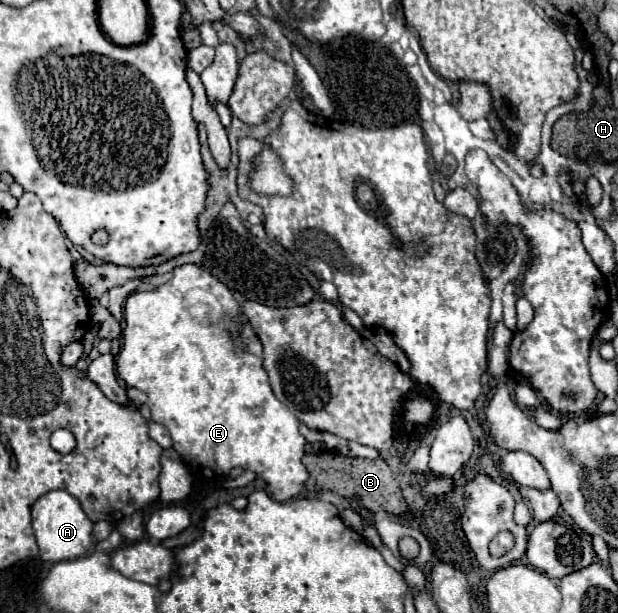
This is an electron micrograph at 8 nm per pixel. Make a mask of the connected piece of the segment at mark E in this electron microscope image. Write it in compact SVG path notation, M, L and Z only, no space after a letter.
M182 264L172 272L170 282L148 292L134 292L126 300L126 330L122 332L124 342L116 360L120 378L126 386L148 394L146 404L152 420L168 428L174 450L192 472L208 470L222 476L240 466L264 480L276 500L298 496L308 480L308 470L302 464L306 438L298 432L296 416L272 394L268 374L262 368L262 344L242 316L232 290L196 264Z

